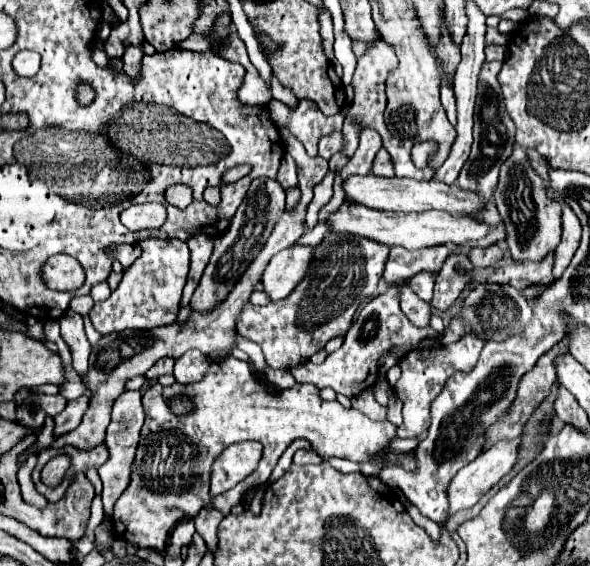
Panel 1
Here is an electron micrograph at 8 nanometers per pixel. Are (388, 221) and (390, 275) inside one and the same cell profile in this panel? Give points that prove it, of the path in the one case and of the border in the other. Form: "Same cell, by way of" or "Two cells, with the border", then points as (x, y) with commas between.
Two cells, with the border (390, 247), (402, 246), (404, 249), (410, 251), (440, 245), (450, 245), (452, 248)

